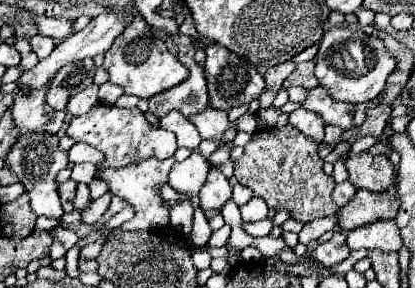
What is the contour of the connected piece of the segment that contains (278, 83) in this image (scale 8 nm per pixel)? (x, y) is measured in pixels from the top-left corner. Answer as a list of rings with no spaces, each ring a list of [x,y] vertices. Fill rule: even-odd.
[[[284,62],[284,64],[280,64],[280,66],[272,66],[272,68],[268,68],[268,72],[264,74],[266,88],[264,88],[262,96],[258,98],[258,102],[260,102],[260,110],[272,108],[272,102],[274,102],[278,90],[282,88],[282,82],[284,82],[286,76],[290,74],[290,70],[294,70],[294,62]]]

